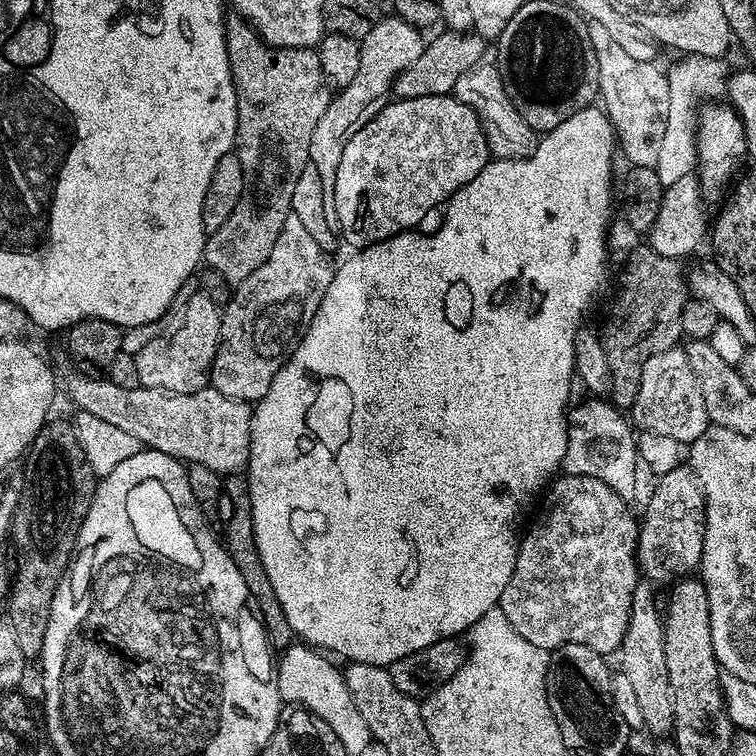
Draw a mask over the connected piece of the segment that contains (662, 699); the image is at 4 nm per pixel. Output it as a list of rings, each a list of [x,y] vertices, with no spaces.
[[[644,582],[637,583],[634,590],[628,629],[618,649],[618,657],[620,656],[618,671],[626,674],[626,678],[630,681],[632,689],[634,689],[638,697],[644,728],[647,731],[652,731],[656,738],[664,738],[674,728],[674,702],[672,701],[672,691],[670,690],[670,678],[666,670],[664,621],[658,604],[656,608],[656,602],[652,598],[651,590],[653,591]]]

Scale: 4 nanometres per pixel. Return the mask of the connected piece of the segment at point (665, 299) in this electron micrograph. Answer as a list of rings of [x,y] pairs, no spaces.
[[[647,246],[633,247],[623,258],[620,289],[612,300],[608,321],[599,335],[609,362],[611,403],[621,410],[628,410],[634,398],[638,398],[642,366],[646,366],[654,354],[662,354],[662,350],[670,350],[681,343],[684,336],[682,310],[690,293],[686,268],[680,260],[666,258],[658,254],[658,250]]]

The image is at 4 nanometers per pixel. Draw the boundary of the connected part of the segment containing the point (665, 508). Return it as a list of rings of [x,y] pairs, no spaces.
[[[688,466],[670,470],[655,483],[656,489],[649,494],[644,508],[644,520],[642,516],[638,524],[636,558],[639,571],[644,571],[653,585],[668,586],[699,569],[704,541],[704,491]]]

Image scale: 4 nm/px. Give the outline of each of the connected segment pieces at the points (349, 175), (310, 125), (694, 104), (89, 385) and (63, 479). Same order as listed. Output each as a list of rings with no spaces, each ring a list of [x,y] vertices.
[[[455,95],[393,99],[378,115],[370,118],[370,122],[366,122],[350,142],[346,142],[346,150],[342,150],[330,208],[343,243],[345,240],[353,244],[353,249],[359,250],[386,238],[394,238],[400,232],[419,229],[423,225],[420,223],[436,207],[447,205],[459,188],[470,183],[488,165],[489,159],[486,134],[480,119]]]
[[[239,14],[227,17],[224,33],[232,81],[236,87],[238,110],[234,154],[238,162],[242,162],[244,189],[238,206],[234,206],[234,214],[230,214],[230,218],[222,222],[220,229],[205,239],[203,263],[209,269],[222,274],[222,278],[226,278],[229,284],[235,286],[241,280],[250,278],[250,274],[269,258],[270,250],[274,250],[274,242],[278,242],[278,234],[282,234],[282,226],[286,226],[286,218],[292,212],[291,198],[294,186],[297,185],[303,168],[308,165],[308,151],[310,138],[314,135],[314,126],[318,126],[322,114],[326,114],[334,92],[324,76],[319,51],[311,48],[273,50],[257,36],[252,25]]]
[[[685,53],[678,62],[667,67],[667,82],[670,86],[668,122],[666,134],[662,141],[659,159],[655,166],[658,178],[665,187],[673,185],[679,179],[691,175],[696,163],[696,125],[697,114],[700,108],[698,100],[710,98],[725,91],[725,78],[729,75],[727,59],[717,56],[708,56]]]
[[[76,375],[80,376],[72,376],[68,380],[68,396],[77,404],[75,407],[86,414],[94,414],[94,418],[102,418],[102,422],[110,422],[113,426],[134,434],[134,438],[138,438],[145,449],[161,452],[189,465],[209,467],[219,474],[236,474],[247,469],[252,421],[249,401],[235,400],[211,386],[190,394],[178,394],[143,386],[136,389],[122,389],[108,378],[91,380],[88,377],[91,375]]]
[[[55,420],[44,425],[26,453],[28,465],[24,472],[29,480],[23,481],[20,505],[12,515],[10,536],[16,539],[20,561],[14,564],[6,619],[12,625],[18,646],[22,646],[26,658],[39,657],[42,650],[54,594],[76,551],[76,539],[98,483],[95,476],[84,478],[89,467],[84,462],[84,451],[76,437],[75,427],[69,421],[67,424],[64,420]]]

